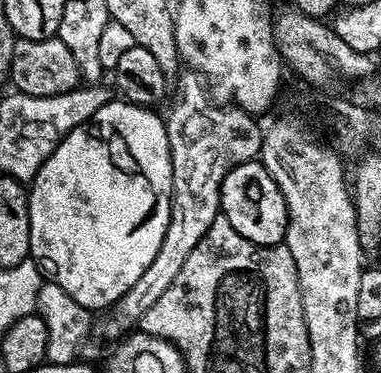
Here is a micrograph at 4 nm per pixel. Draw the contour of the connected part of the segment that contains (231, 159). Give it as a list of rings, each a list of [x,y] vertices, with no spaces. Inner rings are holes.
[[[186,73],[178,77],[175,100],[169,116],[165,118],[168,144],[171,146],[172,192],[171,214],[163,243],[142,277],[113,305],[109,314],[113,316],[92,325],[91,336],[94,341],[118,341],[140,323],[143,314],[155,306],[156,299],[171,286],[183,268],[183,263],[187,262],[188,255],[214,224],[217,215],[220,215],[223,178],[235,166],[260,155],[264,136],[262,125],[258,124],[260,121],[236,105],[222,105],[213,101],[210,95],[204,95],[200,89],[202,79],[196,73]]]

